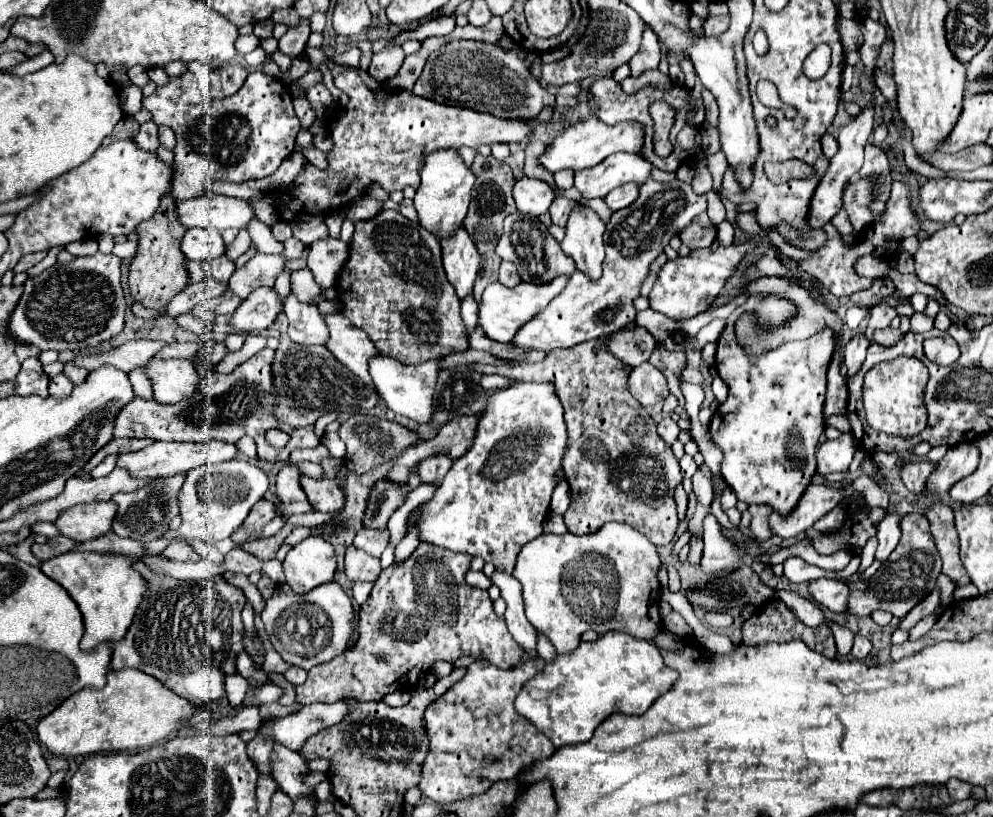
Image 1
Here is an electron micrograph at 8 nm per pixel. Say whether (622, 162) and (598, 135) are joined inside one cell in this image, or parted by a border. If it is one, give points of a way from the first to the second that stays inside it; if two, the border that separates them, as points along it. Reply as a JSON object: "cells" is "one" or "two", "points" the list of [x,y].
{"cells":"two","points":[[575,171],[596,166],[596,164],[599,164],[600,162],[602,162],[602,160],[605,160],[608,156],[617,154],[618,152],[639,153]]}

